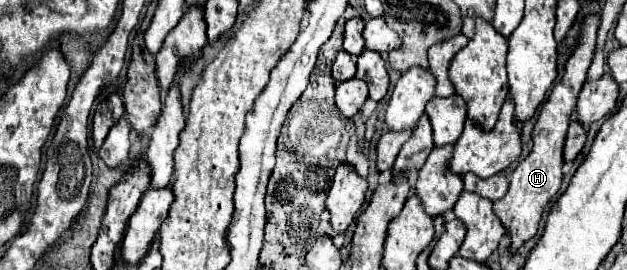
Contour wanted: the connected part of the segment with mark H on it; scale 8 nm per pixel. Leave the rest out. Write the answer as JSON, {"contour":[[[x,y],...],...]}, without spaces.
{"contour":[[[590,16],[586,18],[582,32],[580,32],[580,40],[578,40],[578,48],[576,52],[570,56],[570,60],[566,62],[566,72],[562,82],[558,82],[554,86],[554,90],[550,92],[546,104],[542,106],[538,120],[534,124],[532,130],[532,150],[530,154],[514,168],[512,176],[510,176],[510,184],[508,184],[508,192],[502,200],[494,202],[494,214],[500,218],[502,226],[506,228],[508,236],[510,236],[510,252],[514,254],[526,240],[530,240],[536,232],[538,232],[538,224],[542,218],[542,210],[544,206],[550,202],[550,198],[558,192],[560,184],[562,184],[562,142],[566,138],[566,130],[570,124],[570,112],[576,106],[580,88],[586,80],[588,68],[592,64],[594,58],[594,50],[596,50],[596,32],[600,26],[600,18],[598,16]]]}

